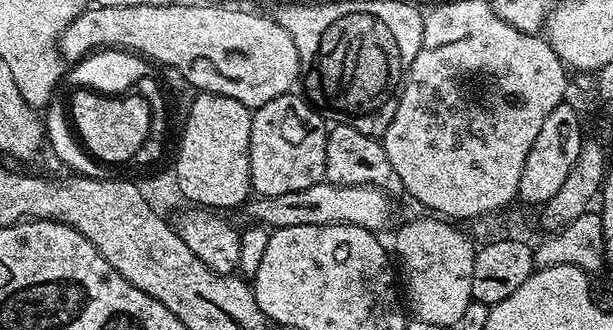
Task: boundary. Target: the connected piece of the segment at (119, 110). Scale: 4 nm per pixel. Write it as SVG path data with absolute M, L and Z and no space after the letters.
M77 88L72 91L73 99L67 102L67 110L71 115L71 125L81 145L101 164L109 162L130 162L136 159L137 153L147 145L151 138L153 121L151 108L147 108L147 100L140 98L136 92L121 94L101 94L95 90Z

